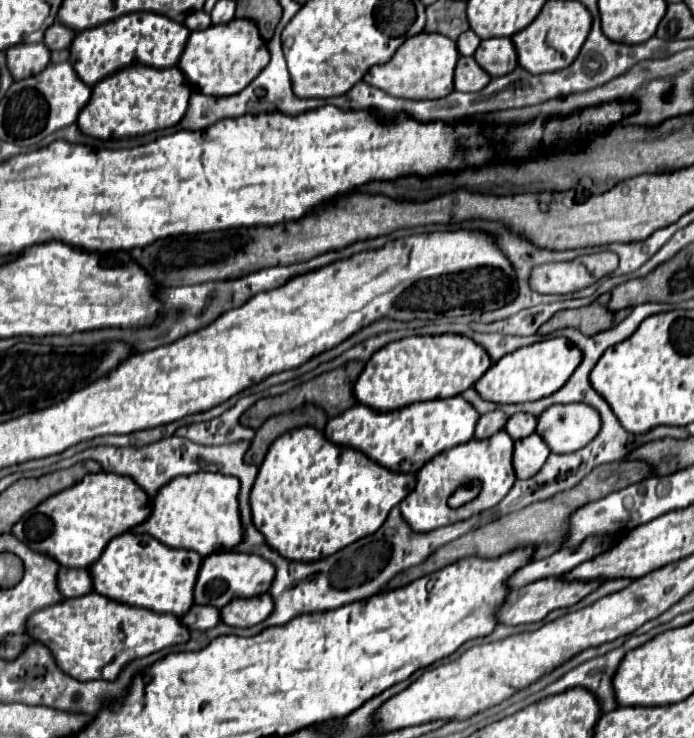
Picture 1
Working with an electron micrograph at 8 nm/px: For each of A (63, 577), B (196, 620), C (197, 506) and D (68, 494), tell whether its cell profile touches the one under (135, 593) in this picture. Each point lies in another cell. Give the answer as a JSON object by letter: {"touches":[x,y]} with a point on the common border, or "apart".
{"A":{"touches":[90,579]},"B":{"touches":[187,610]},"C":{"touches":[166,544]},"D":{"touches":[105,546]}}

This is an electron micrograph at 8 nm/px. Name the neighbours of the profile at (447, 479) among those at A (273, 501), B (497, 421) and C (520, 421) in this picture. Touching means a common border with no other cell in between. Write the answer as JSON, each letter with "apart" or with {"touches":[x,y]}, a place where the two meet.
{"A":{"touches":[410,492]},"B":{"touches":[488,436]},"C":{"touches":[508,435]}}

